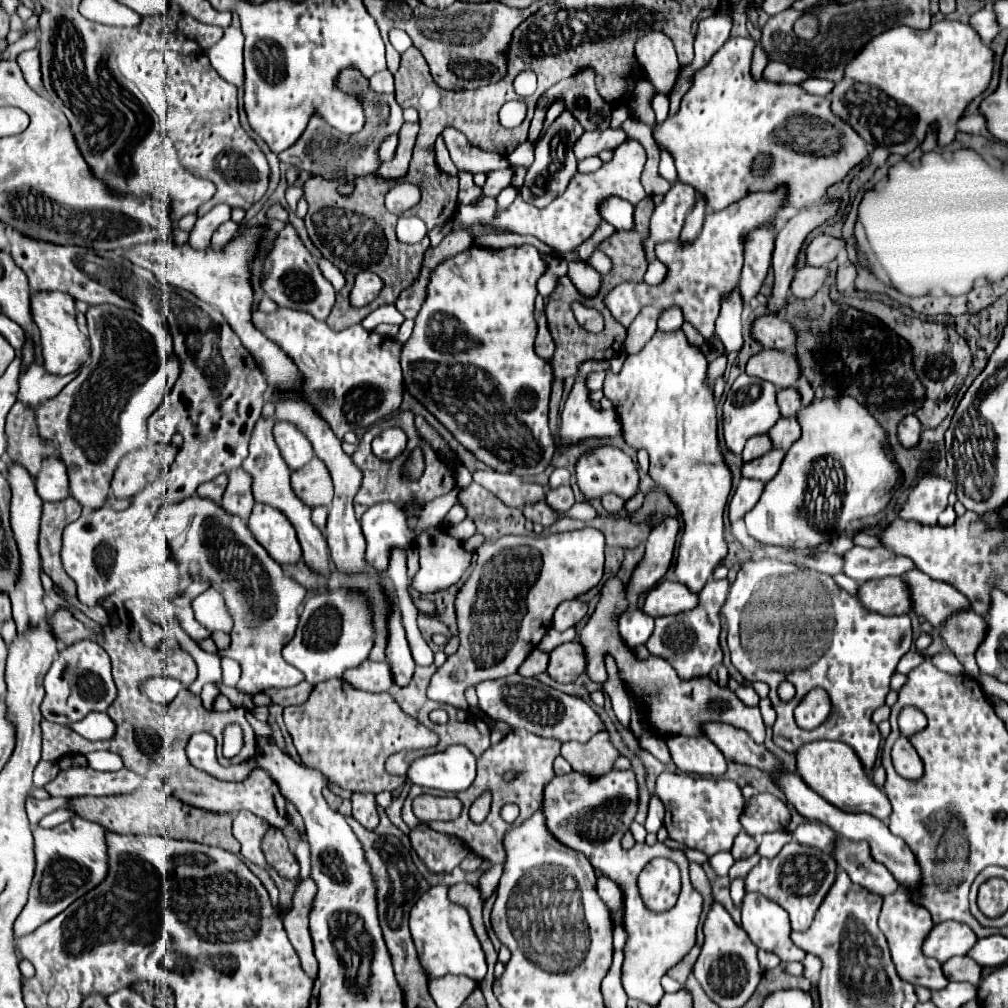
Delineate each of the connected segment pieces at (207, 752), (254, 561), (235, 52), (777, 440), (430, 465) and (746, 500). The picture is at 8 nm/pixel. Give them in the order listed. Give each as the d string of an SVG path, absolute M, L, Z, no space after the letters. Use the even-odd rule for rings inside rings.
M205 732L193 734L189 738L187 758L195 768L199 768L219 780L241 780L241 778L245 778L245 774L249 774L249 768L247 768L249 762L235 764L235 766L221 766L215 756L215 738Z
M193 494L181 502L165 504L158 511L163 538L169 542L173 558L179 564L201 562L199 578L209 580L225 594L235 626L231 646L219 650L219 656L229 656L241 664L243 674L237 690L253 696L269 688L301 684L305 676L283 660L281 650L295 636L301 602L307 590L283 574L281 566L253 538L247 524L233 518L233 514L225 512L213 500Z
M225 28L223 38L207 50L207 56L223 80L243 88L243 34L239 28Z
M797 416L791 418L779 418L773 430L769 430L769 436L773 438L773 446L781 450L789 450L789 446L801 438L801 426Z
M401 412L401 414L397 414L397 416L389 418L389 420L383 420L383 422L379 422L379 424L371 426L371 428L365 432L365 436L363 436L363 440L361 440L359 448L357 448L357 452L353 454L353 462L355 462L357 468L363 472L363 484L361 484L361 488L359 488L357 496L355 496L355 502L357 502L357 504L363 504L363 506L373 506L373 504L379 504L379 502L411 504L413 500L431 502L431 500L435 500L437 496L447 494L447 492L453 490L453 486L455 486L455 472L453 472L441 458L437 458L437 454L431 450L429 444L425 444L425 442L419 438L419 434L417 434L417 430L415 430L415 424L413 424L413 414L411 414L411 412ZM391 426L397 426L397 428L401 428L401 430L407 434L407 452L403 452L395 462L385 462L385 460L377 458L377 456L373 454L371 442L373 442L375 436L379 436L385 428L391 428ZM415 446L423 446L423 452L425 452L425 472L423 472L423 476L421 476L419 480L405 480L405 478L403 478L403 464L405 464L405 460L409 458L409 454L413 452Z
M741 478L731 504L729 504L729 516L731 520L739 520L745 512L751 510L751 506L757 504L757 500L761 498L763 492L763 484L761 480L753 480L753 478Z

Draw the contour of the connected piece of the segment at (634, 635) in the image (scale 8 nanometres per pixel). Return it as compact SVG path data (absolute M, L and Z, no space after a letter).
M641 608L625 610L619 616L619 634L631 650L643 644L653 634L653 618L645 614Z

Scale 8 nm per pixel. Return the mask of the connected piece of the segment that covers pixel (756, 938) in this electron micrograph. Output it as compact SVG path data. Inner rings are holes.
M757 892L745 894L741 922L757 948L777 954L783 962L801 962L805 958L806 952L797 948L789 938L789 916L777 902Z

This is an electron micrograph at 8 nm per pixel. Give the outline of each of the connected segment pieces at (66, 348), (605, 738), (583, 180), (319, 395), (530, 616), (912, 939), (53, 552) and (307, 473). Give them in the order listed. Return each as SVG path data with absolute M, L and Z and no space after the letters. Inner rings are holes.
M57 290L33 292L31 294L31 314L33 314L35 326L39 328L43 366L49 374L57 374L57 376L71 374L89 360L89 348L85 346L87 338L77 328L75 300L69 294L57 292Z
M599 732L589 742L565 742L561 746L561 756L571 764L573 770L581 770L583 774L607 774L615 760L619 758L619 750L611 744L609 732Z
M631 138L629 142L621 144L613 152L613 160L603 164L597 172L575 174L571 178L567 190L545 208L535 208L533 204L523 202L523 198L517 194L517 198L511 204L511 208L507 212L499 214L499 218L495 218L495 206L491 206L487 202L479 202L477 206L463 206L461 204L455 218L461 220L463 224L497 222L501 228L509 228L513 232L531 234L531 236L539 238L541 242L551 246L559 256L563 256L565 253L577 248L579 244L583 244L587 238L591 238L591 234L599 228L601 202L609 200L611 196L617 196L617 198L627 200L627 202L631 202L635 206L645 198L645 190L643 190L641 180L639 180L641 172L643 172L643 166L645 166L645 158L647 156L645 156L643 146L637 140Z
M279 308L273 314L255 310L253 324L295 360L305 376L305 400L317 408L339 438L349 430L369 428L377 420L399 410L403 402L403 374L399 366L403 344L395 338L367 332L359 324L333 332L325 322L291 308Z
M581 528L581 530L573 530L573 532L561 532L561 534L551 534L551 536L541 536L541 538L531 538L531 536L503 536L503 538L499 538L499 540L495 540L495 542L485 542L485 544L483 544L483 546L481 546L481 548L477 548L477 562L475 562L475 568L473 568L473 572L471 572L471 578L469 578L469 580L467 580L467 582L465 582L465 586L463 586L463 588L461 588L461 592L459 592L459 594L457 594L457 600L455 600L455 606L457 606L457 624L459 624L459 640L461 640L461 646L459 646L459 650L457 650L457 654L453 654L453 656L449 656L449 658L447 658L447 662L445 662L445 664L443 664L443 666L441 666L441 668L437 668L437 672L435 672L435 674L433 674L433 678L431 678L431 684L429 684L429 688L427 688L427 696L429 696L429 698L431 698L431 700L435 700L435 702L441 702L441 704L451 704L451 706L455 706L455 708L467 708L467 700L465 700L465 690L467 690L467 688L469 688L469 686L475 686L475 684L479 684L479 682L485 682L485 680L497 680L497 678L505 678L505 676L511 676L511 674L515 674L515 672L517 672L517 668L519 668L519 666L521 666L521 662L523 662L523 660L525 660L525 658L527 658L527 656L529 656L529 652L531 652L531 650L533 650L533 648L535 648L535 646L537 646L537 644L539 644L539 640L541 640L541 638L543 638L543 636L545 636L545 634L547 634L547 632L549 632L549 628L551 628L551 618L553 618L553 612L555 612L555 608L557 608L557 606L559 606L559 604L561 604L561 602L565 602L565 600L573 600L573 598L579 598L579 596L581 596L581 594L585 594L585 592L587 592L587 590L591 590L591 588L593 588L593 586L597 586L597 584L599 584L599 582L601 582L601 576L603 576L603 546L605 546L605 536L603 536L603 532L601 532L601 530L597 530L597 528ZM497 584L499 584L499 586L503 586L503 594L501 594L501 596L499 596L499 592L497 592L497 590L499 590L499 588L497 588ZM519 596L521 596L521 600L523 600L523 602L525 602L525 616L523 616L523 620L519 620Z
M899 890L897 894L889 894L883 898L883 908L881 908L881 918L879 918L879 928L885 934L891 950L891 958L899 976L905 982L911 982L915 986L925 986L929 990L941 990L949 984L945 978L941 964L933 958L927 958L921 950L927 934L933 928L933 920L929 918L929 912L925 908L913 906L909 898L905 898L905 892Z
M67 498L61 502L47 502L43 504L43 518L41 518L41 538L39 538L39 552L41 552L41 568L52 579L54 585L59 586L68 595L76 594L73 580L65 574L59 552L61 552L61 534L67 524L81 516L81 504L75 498Z
M313 458L307 466L291 472L291 486L295 494L311 508L315 506L327 506L333 498L333 484L329 478L329 472L325 470L325 464L317 458Z

